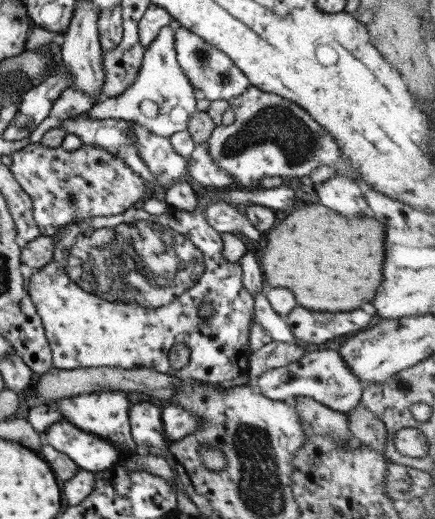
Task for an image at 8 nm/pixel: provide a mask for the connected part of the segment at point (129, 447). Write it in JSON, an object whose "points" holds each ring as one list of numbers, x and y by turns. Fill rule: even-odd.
{"points":[[105,390,97,393,81,393,69,398,59,398,47,402,47,404,56,409,65,419,64,421,73,424,77,430,93,434,93,436,97,436,101,440,107,440,115,448,121,448,121,451,119,451,120,461,129,461,143,453,130,436,128,419,130,403,126,398,125,391]]}

